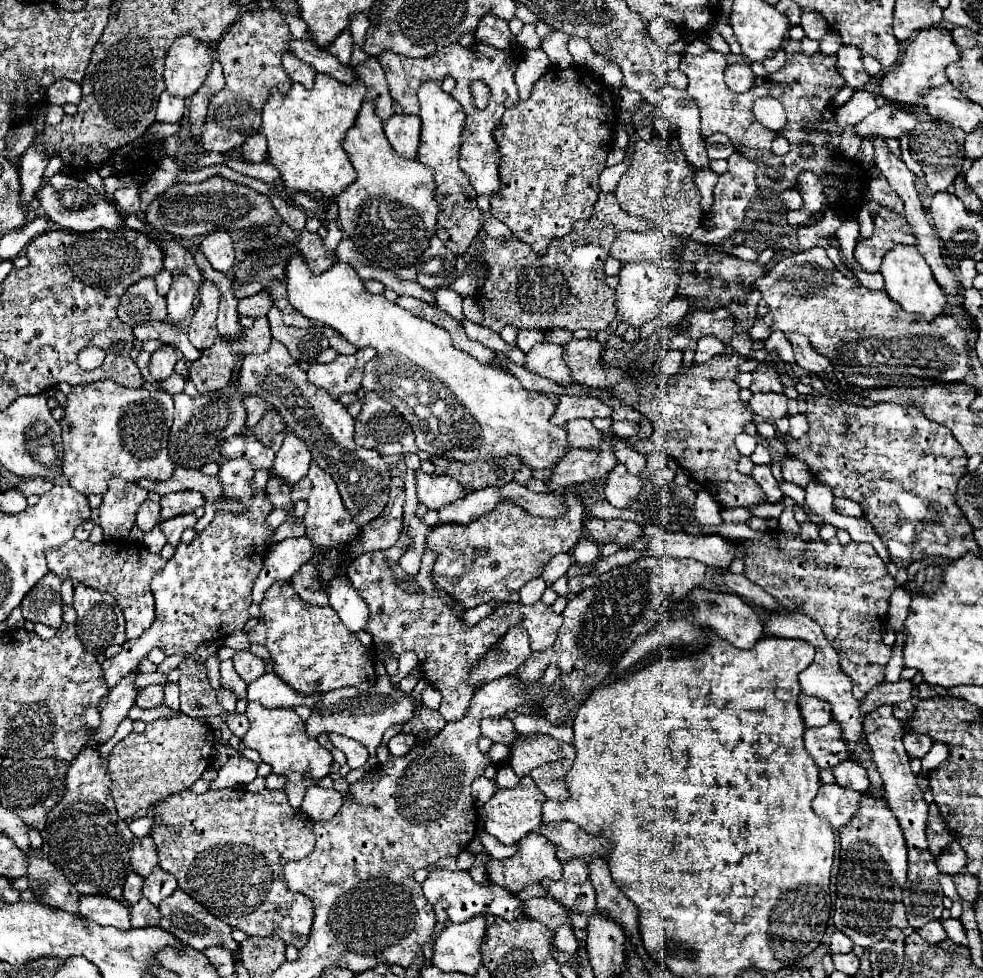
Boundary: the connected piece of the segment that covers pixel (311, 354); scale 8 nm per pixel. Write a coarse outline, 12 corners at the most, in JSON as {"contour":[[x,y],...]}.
{"contour":[[268,311],[272,339],[296,361],[316,361],[328,349],[320,327],[286,327]]}

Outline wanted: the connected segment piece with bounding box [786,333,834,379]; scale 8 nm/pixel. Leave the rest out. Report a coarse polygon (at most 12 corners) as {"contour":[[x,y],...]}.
{"contour":[[786,335],[794,349],[796,363],[812,373],[826,371],[834,379],[826,361],[804,335]]}

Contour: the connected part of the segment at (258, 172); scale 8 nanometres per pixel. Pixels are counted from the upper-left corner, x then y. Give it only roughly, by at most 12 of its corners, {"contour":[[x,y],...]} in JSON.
{"contour":[[224,153],[224,163],[242,175],[280,185],[278,173],[268,161],[254,163]]}

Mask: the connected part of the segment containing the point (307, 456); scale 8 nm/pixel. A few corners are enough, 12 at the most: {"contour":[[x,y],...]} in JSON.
{"contour":[[286,433],[274,471],[294,485],[306,477],[312,453]]}

